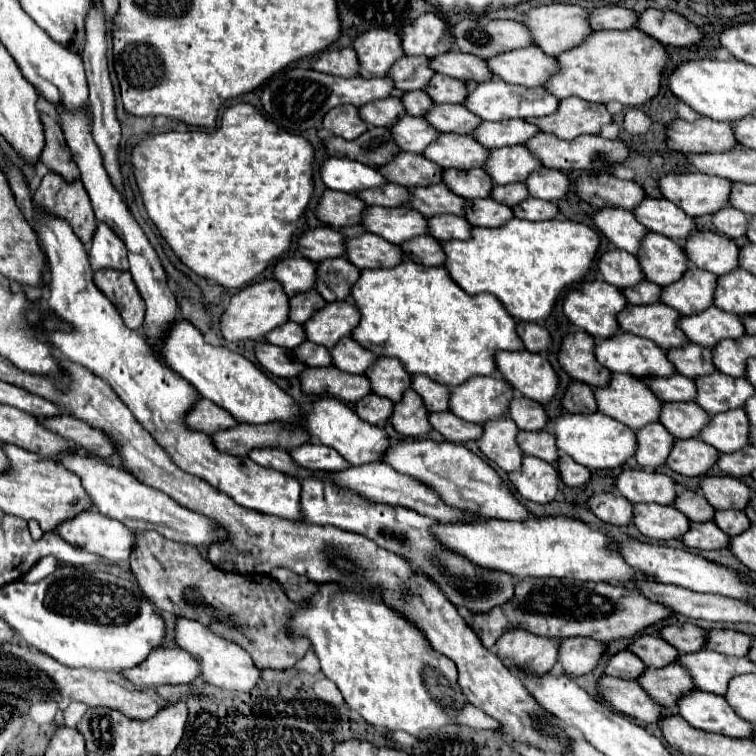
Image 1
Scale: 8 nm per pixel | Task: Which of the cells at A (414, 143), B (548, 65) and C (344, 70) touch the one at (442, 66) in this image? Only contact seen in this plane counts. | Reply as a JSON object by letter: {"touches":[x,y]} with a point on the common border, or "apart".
{"A":"apart","B":{"touches":[489,69]},"C":"apart"}

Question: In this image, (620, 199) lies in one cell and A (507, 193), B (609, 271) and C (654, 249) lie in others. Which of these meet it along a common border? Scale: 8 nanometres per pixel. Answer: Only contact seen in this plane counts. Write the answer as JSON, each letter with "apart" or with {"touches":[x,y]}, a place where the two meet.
{"A":"apart","B":"apart","C":"apart"}

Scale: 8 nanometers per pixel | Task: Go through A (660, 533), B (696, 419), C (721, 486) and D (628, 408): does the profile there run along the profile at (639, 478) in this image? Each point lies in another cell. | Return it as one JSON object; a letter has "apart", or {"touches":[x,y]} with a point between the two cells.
{"A":{"touches":[654,502]},"B":"apart","C":"apart","D":"apart"}

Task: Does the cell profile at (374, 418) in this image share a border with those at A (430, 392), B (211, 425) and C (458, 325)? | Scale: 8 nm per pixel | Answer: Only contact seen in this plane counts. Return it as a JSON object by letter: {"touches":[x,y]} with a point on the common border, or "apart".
{"A":"apart","B":"apart","C":"apart"}

